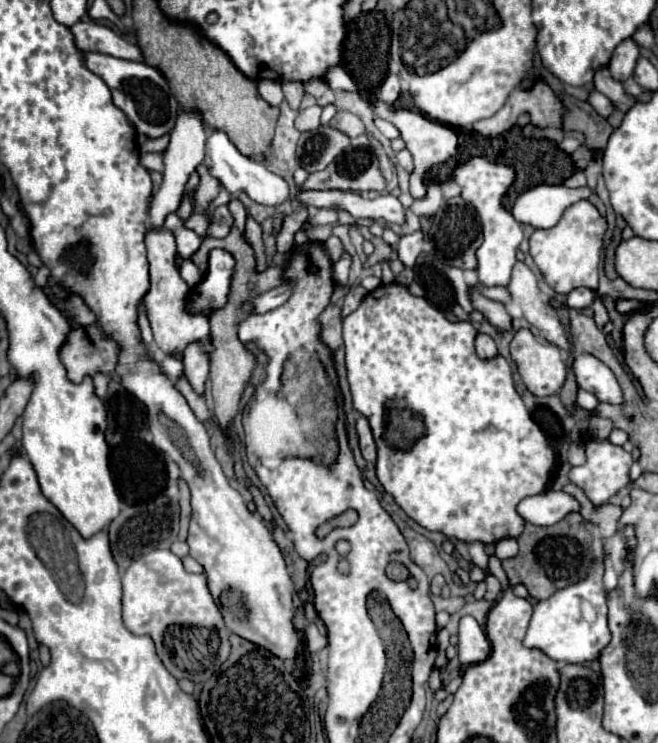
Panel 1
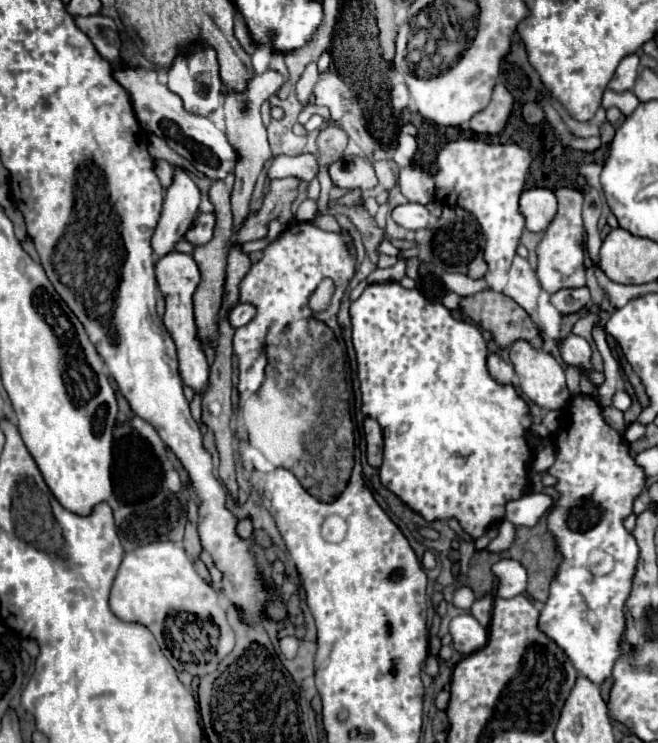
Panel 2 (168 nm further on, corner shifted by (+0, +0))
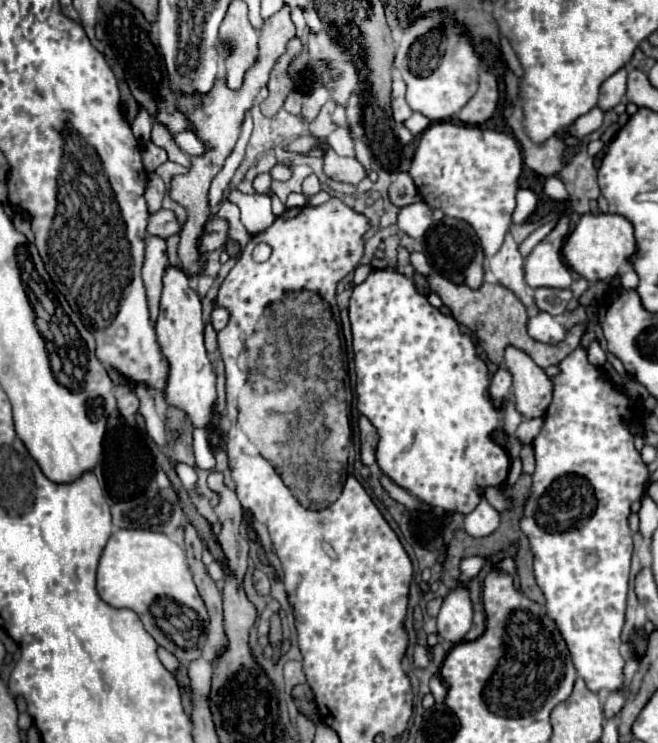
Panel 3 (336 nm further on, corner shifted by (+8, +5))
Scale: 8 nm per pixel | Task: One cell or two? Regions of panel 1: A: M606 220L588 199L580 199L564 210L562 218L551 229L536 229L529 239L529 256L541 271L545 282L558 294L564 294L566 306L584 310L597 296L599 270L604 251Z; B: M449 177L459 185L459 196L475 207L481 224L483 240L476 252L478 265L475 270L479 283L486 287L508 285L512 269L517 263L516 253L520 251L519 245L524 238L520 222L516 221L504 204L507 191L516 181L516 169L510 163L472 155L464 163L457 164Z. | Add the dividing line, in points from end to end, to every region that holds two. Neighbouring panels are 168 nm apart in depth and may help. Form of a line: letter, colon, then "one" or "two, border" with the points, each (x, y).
A: two, border (595, 293), (586, 286), (576, 286), (567, 295)
B: one

